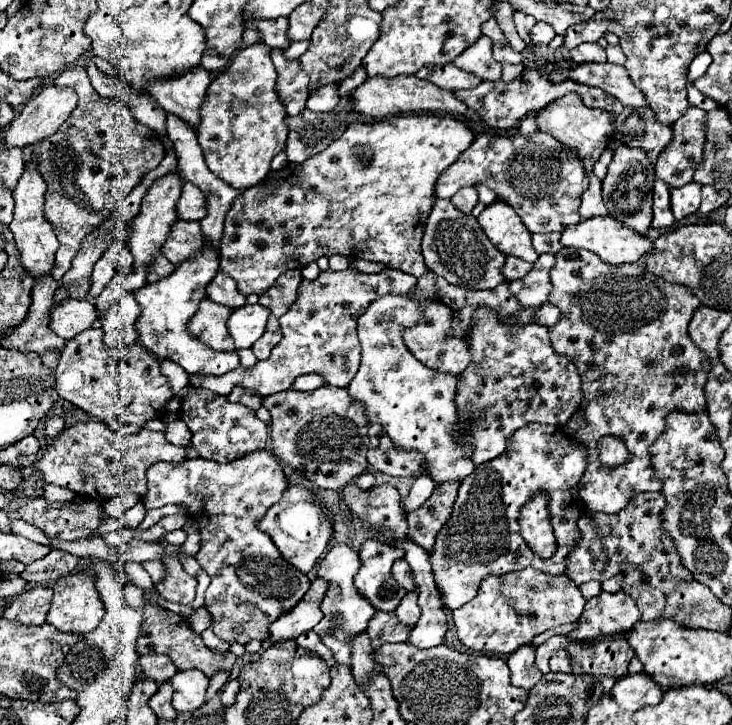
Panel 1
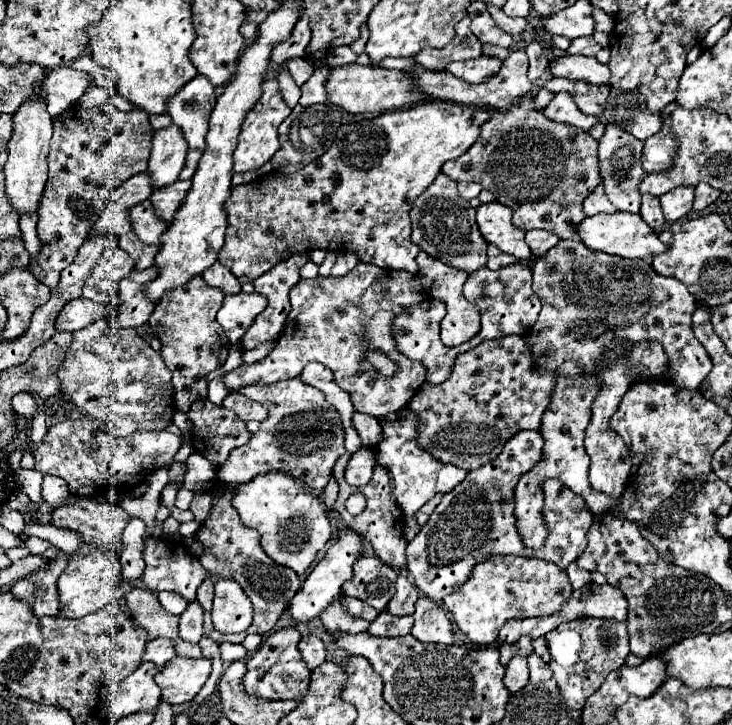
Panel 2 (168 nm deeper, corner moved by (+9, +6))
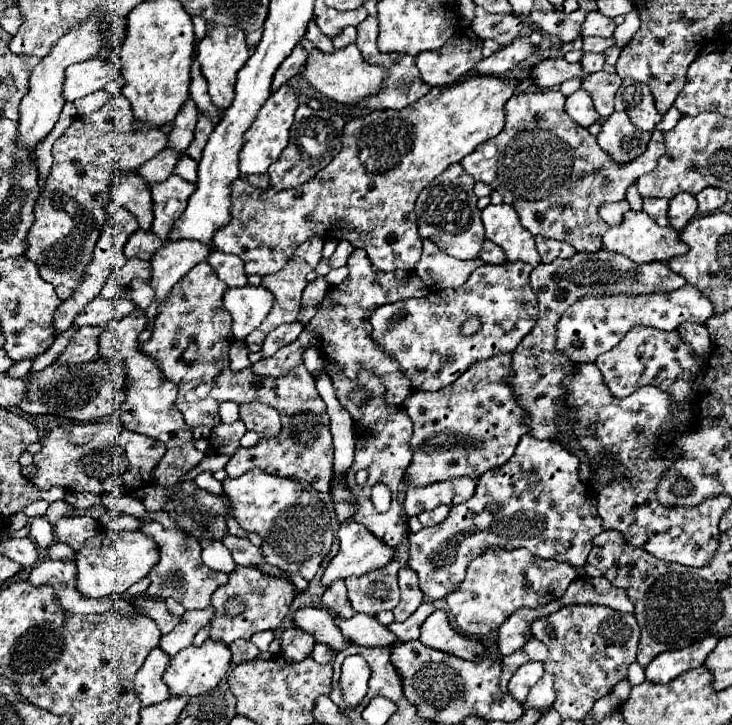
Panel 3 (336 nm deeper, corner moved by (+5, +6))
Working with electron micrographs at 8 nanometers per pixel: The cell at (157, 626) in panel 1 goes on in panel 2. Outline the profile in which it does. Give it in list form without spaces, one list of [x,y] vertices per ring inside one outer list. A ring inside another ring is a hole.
[[[133,589],[127,593],[127,607],[133,619],[137,621],[139,627],[147,629],[147,641],[157,639],[157,637],[169,637],[175,643],[177,655],[183,657],[199,657],[201,649],[199,645],[187,643],[179,637],[177,625],[179,625],[179,615],[173,615],[163,609],[159,603],[157,595],[147,589]]]

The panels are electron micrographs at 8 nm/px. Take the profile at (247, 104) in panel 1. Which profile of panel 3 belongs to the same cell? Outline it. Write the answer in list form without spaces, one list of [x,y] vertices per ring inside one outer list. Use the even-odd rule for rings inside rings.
[[[281,85],[275,93],[271,93],[271,97],[267,99],[267,103],[263,107],[263,115],[259,115],[253,121],[253,125],[249,127],[249,131],[245,133],[245,147],[239,153],[239,171],[241,173],[245,173],[245,175],[265,173],[267,167],[281,155],[281,151],[287,147],[287,141],[289,141],[289,129],[291,129],[297,105],[299,105],[299,99],[289,85]]]

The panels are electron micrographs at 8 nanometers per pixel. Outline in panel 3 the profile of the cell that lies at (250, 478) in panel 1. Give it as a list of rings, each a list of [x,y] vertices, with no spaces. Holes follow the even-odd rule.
[[[241,565],[235,567],[235,571],[229,575],[229,583],[223,589],[225,589],[225,593],[221,593],[221,589],[217,589],[211,597],[211,607],[215,609],[215,615],[209,625],[211,627],[209,639],[223,641],[225,645],[231,645],[235,639],[249,639],[257,631],[275,631],[279,627],[279,623],[283,621],[283,617],[289,613],[289,607],[297,593],[297,589],[293,589],[293,583],[285,575],[269,577],[267,573],[261,573],[261,569],[251,569],[251,567],[241,567]],[[231,595],[239,597],[247,605],[247,611],[243,615],[239,615],[237,619],[225,619],[225,615],[223,615],[225,601]]]

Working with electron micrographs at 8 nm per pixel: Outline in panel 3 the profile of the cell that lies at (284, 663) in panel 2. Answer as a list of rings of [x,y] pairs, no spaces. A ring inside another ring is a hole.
[[[299,627],[285,629],[283,635],[281,635],[279,657],[283,661],[303,661],[305,657],[311,655],[313,645],[315,645],[313,635],[305,633],[303,629],[299,629]]]

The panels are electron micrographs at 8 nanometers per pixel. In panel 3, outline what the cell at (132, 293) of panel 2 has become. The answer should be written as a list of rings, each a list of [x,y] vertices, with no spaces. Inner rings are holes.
[[[175,241],[165,243],[153,257],[151,257],[151,279],[149,285],[155,291],[153,303],[145,309],[145,317],[153,319],[157,315],[159,305],[165,301],[173,285],[199,261],[205,261],[213,249],[201,245],[199,241]]]

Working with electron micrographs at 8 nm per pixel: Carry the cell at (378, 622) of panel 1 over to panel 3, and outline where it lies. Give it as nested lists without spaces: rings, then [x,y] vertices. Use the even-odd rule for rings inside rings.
[[[423,601],[423,603],[419,605],[419,609],[417,609],[409,619],[405,619],[403,623],[393,621],[393,623],[389,625],[389,631],[395,633],[395,637],[397,637],[399,641],[419,639],[419,629],[421,629],[423,621],[425,621],[433,611],[435,611],[433,603],[431,603],[431,601]]]

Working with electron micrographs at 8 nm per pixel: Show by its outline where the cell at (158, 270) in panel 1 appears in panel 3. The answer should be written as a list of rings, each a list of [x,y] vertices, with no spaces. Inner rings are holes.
[[[141,231],[133,233],[127,241],[125,247],[125,257],[139,257],[139,259],[149,259],[157,249],[163,247],[163,241],[153,233],[153,231]]]

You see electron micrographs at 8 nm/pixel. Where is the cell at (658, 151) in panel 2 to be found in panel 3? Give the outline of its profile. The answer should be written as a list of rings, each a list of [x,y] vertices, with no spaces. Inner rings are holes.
[[[557,89],[513,95],[505,105],[507,115],[501,133],[479,145],[469,157],[461,161],[461,165],[465,173],[469,173],[475,181],[483,181],[491,185],[491,189],[495,189],[499,195],[503,195],[503,203],[509,203],[517,211],[521,225],[533,235],[565,241],[577,251],[599,251],[601,237],[609,229],[609,225],[597,213],[599,205],[607,201],[623,201],[625,189],[641,175],[655,169],[659,157],[665,153],[665,141],[661,131],[653,131],[647,151],[635,161],[617,167],[617,163],[597,145],[597,139],[585,127],[577,125],[573,119],[567,117],[565,99],[567,97],[561,95]]]

